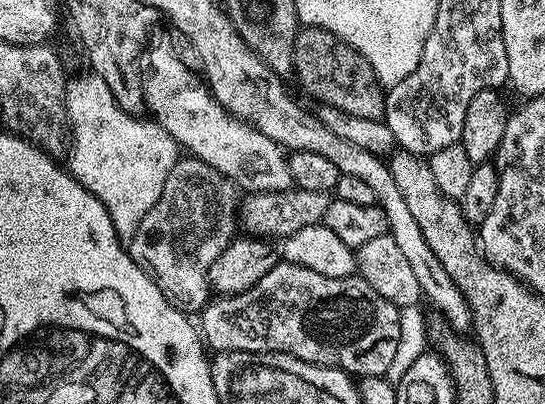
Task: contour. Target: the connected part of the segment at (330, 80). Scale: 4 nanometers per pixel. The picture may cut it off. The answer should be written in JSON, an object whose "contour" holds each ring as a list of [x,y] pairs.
{"contour":[[[302,27],[296,37],[294,46],[294,69],[293,74],[298,75],[302,82],[302,87],[314,99],[319,99],[319,104],[335,107],[350,116],[368,117],[369,119],[382,119],[386,113],[386,101],[384,98],[384,88],[379,83],[372,65],[356,49],[349,47],[340,37],[336,37],[332,32],[325,31],[319,27]]]}

